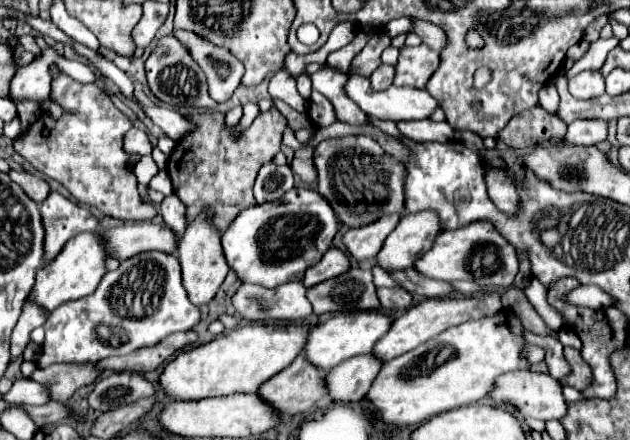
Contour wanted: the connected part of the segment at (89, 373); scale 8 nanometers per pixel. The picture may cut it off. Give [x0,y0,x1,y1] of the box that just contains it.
[32,363,100,403]

